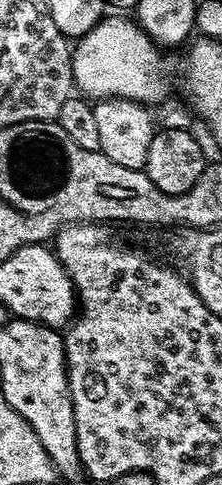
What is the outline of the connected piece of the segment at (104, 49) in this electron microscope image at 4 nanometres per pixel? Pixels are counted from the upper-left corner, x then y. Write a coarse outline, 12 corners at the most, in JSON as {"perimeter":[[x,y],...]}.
{"perimeter":[[102,18],[72,48],[90,101],[156,104],[162,52],[132,18]]}

